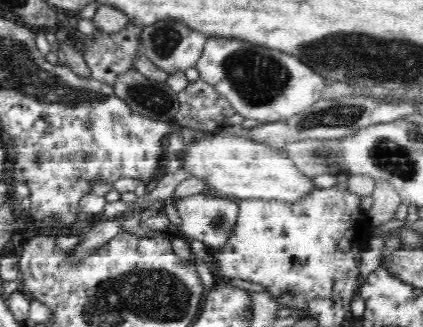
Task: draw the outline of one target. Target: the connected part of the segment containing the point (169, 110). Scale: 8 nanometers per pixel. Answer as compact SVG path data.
M130 69L118 73L110 89L133 113L168 125L175 122L180 105L177 94L167 85L167 81L148 80L142 73Z

